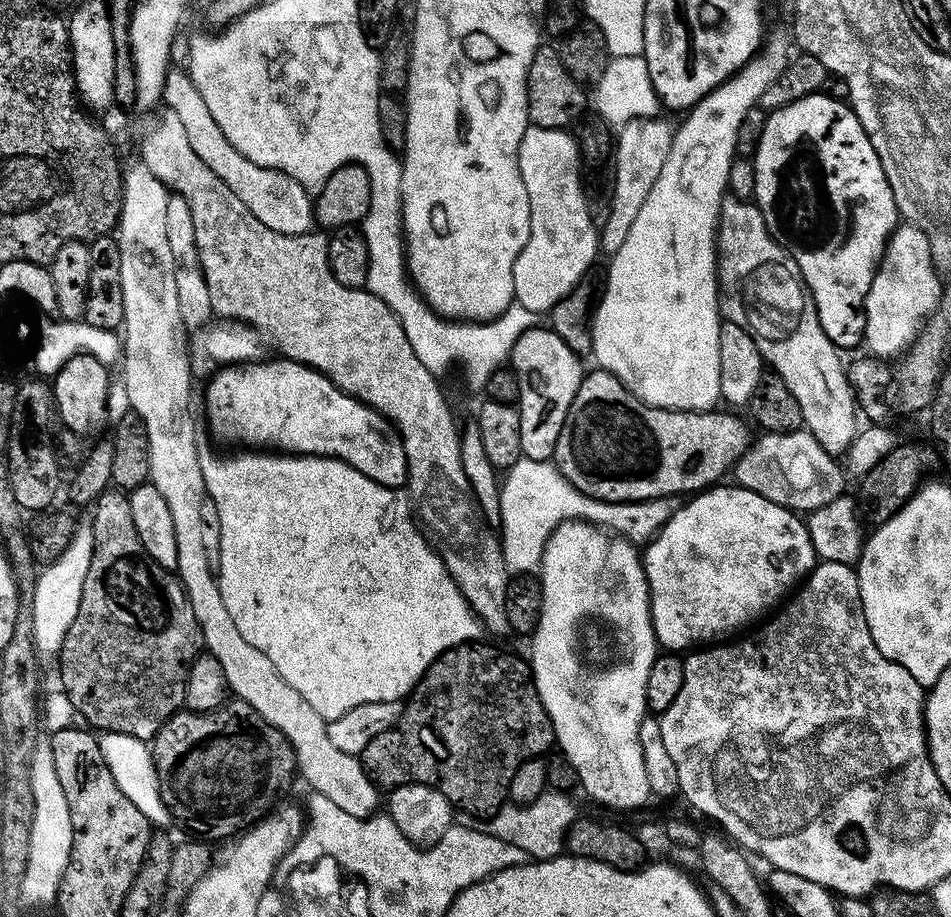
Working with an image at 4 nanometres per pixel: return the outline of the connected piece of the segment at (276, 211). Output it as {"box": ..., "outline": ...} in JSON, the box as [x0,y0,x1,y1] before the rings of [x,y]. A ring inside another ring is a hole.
{"box":[162,69,315,236],"outline":[[[169,69],[167,78],[164,79],[162,100],[169,111],[178,115],[178,122],[181,123],[194,154],[233,190],[238,200],[254,214],[258,222],[262,222],[270,230],[291,236],[307,235],[313,229],[315,205],[309,189],[302,187],[296,179],[290,178],[286,173],[276,168],[258,166],[238,152],[216,124],[206,102],[198,94],[191,76],[183,69]]]}

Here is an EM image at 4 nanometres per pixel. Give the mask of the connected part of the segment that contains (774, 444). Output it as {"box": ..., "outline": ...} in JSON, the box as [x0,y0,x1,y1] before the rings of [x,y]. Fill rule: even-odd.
{"box":[732,429,846,514],"outline":[[[807,429],[767,432],[760,436],[732,467],[733,481],[739,487],[754,490],[798,514],[812,513],[843,495],[846,479],[843,467],[836,464],[837,459]]]}

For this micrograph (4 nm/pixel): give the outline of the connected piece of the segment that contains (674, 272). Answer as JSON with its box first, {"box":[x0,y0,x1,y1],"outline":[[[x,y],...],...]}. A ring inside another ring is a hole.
{"box":[591,36,790,412],"outline":[[[776,36],[763,45],[735,76],[730,77],[724,84],[719,84],[710,94],[703,96],[687,113],[688,116],[681,122],[680,128],[675,129],[670,154],[666,154],[666,166],[662,166],[662,174],[654,182],[646,202],[642,202],[642,210],[638,210],[638,218],[634,218],[634,226],[630,226],[630,234],[626,234],[626,242],[622,242],[622,250],[611,253],[612,265],[608,268],[608,285],[602,288],[602,295],[596,305],[596,316],[592,319],[592,351],[591,355],[601,369],[614,373],[618,379],[627,386],[633,394],[644,404],[653,404],[656,408],[674,408],[678,412],[707,412],[715,409],[721,403],[720,399],[720,355],[718,354],[718,334],[722,317],[720,315],[720,290],[716,279],[716,226],[720,222],[720,206],[726,199],[724,187],[728,184],[728,175],[732,172],[732,160],[736,156],[736,139],[738,126],[742,126],[742,118],[760,102],[762,90],[778,78],[790,59],[790,51],[784,45],[784,40]]]}

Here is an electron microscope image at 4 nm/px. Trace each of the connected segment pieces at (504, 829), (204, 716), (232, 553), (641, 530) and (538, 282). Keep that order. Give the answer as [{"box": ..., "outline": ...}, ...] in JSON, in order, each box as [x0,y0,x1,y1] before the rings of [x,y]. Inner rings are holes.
[{"box":[484,791,578,859],"outline":[[[555,791],[544,792],[534,802],[525,805],[506,802],[494,815],[487,817],[484,824],[486,832],[502,841],[511,842],[526,850],[533,859],[552,859],[563,853],[567,843],[567,831],[578,812],[575,806],[562,794]]]},{"box":[150,698,297,838],"outline":[[[235,698],[229,699],[227,703],[219,708],[215,708],[213,712],[190,712],[181,710],[175,712],[167,722],[160,727],[158,734],[153,736],[150,741],[152,750],[152,760],[156,763],[156,773],[158,774],[158,782],[160,783],[160,793],[164,799],[164,805],[168,807],[168,815],[173,821],[181,820],[186,827],[192,832],[197,832],[197,837],[208,838],[204,836],[228,836],[235,837],[237,834],[243,833],[252,827],[253,824],[264,819],[273,811],[276,799],[279,798],[280,792],[284,792],[292,784],[292,776],[297,775],[296,771],[296,755],[290,746],[290,742],[282,735],[277,728],[270,726],[245,700]]]},{"box":[200,450,473,722],"outline":[[[248,450],[248,451],[245,451],[245,452],[248,452],[248,453],[246,453],[246,454],[245,454],[245,456],[207,456],[207,454],[204,454],[204,455],[201,455],[201,457],[200,457],[200,469],[201,469],[201,470],[202,470],[202,478],[203,478],[203,479],[204,479],[204,485],[205,485],[205,486],[206,486],[206,490],[207,490],[207,491],[208,491],[208,497],[209,497],[209,498],[210,498],[210,499],[211,499],[211,500],[212,500],[212,502],[213,502],[213,504],[214,504],[214,506],[215,506],[215,507],[216,507],[216,514],[217,514],[217,516],[218,516],[218,522],[219,522],[219,523],[220,523],[220,559],[219,559],[219,561],[218,561],[218,575],[219,575],[219,578],[220,578],[220,589],[221,589],[221,590],[222,590],[222,602],[226,602],[226,610],[230,610],[230,618],[234,618],[234,626],[238,626],[238,630],[239,630],[239,632],[241,632],[241,633],[242,633],[242,638],[246,638],[246,642],[250,642],[250,646],[254,646],[254,647],[255,647],[255,648],[257,648],[257,649],[258,649],[258,650],[262,650],[262,654],[266,654],[266,658],[270,658],[270,662],[274,662],[274,666],[275,666],[275,667],[276,667],[276,669],[277,669],[277,670],[278,670],[278,674],[282,674],[282,678],[283,678],[283,679],[284,679],[284,680],[285,680],[285,681],[286,681],[286,682],[290,682],[290,686],[294,686],[294,690],[298,690],[298,694],[302,694],[302,698],[306,698],[306,702],[310,702],[310,706],[314,706],[314,710],[318,710],[318,714],[319,714],[319,715],[320,715],[320,716],[321,716],[321,718],[323,718],[323,719],[324,719],[324,721],[325,721],[325,722],[327,722],[327,721],[329,721],[329,720],[333,720],[333,719],[334,719],[334,718],[338,718],[338,717],[339,717],[339,716],[341,716],[341,715],[342,715],[342,714],[346,714],[346,713],[347,713],[347,711],[348,711],[348,710],[354,710],[354,706],[362,706],[362,702],[400,702],[400,701],[403,701],[403,700],[404,700],[404,699],[405,699],[405,697],[407,697],[407,696],[408,696],[408,695],[409,695],[409,693],[411,693],[411,692],[412,692],[412,691],[413,691],[413,689],[415,689],[415,687],[416,687],[416,685],[417,685],[417,684],[419,684],[419,683],[420,683],[420,680],[421,680],[421,679],[422,679],[422,677],[423,677],[423,676],[424,676],[424,673],[425,673],[425,672],[427,672],[427,670],[428,670],[428,668],[429,668],[429,667],[430,667],[430,665],[432,665],[432,664],[433,664],[433,662],[435,662],[435,660],[437,660],[437,659],[438,659],[438,657],[440,657],[440,655],[441,655],[441,654],[442,654],[442,653],[444,653],[444,652],[445,652],[445,651],[446,651],[446,650],[450,650],[450,649],[451,649],[451,648],[453,648],[453,647],[454,647],[454,645],[457,645],[457,644],[467,644],[467,643],[469,643],[469,641],[471,641],[471,640],[472,640],[472,639],[473,639],[473,636],[472,636],[472,628],[471,628],[471,626],[470,626],[470,625],[468,625],[468,620],[469,620],[469,617],[468,617],[468,616],[467,616],[467,615],[465,615],[465,616],[466,616],[466,617],[464,617],[464,616],[460,616],[460,617],[458,617],[458,618],[457,618],[457,620],[456,620],[456,625],[454,625],[454,626],[453,626],[453,628],[452,628],[452,629],[450,629],[450,630],[449,630],[449,632],[448,632],[448,624],[447,624],[447,622],[446,622],[446,621],[444,621],[444,619],[446,619],[446,618],[447,618],[447,616],[448,616],[448,612],[452,612],[452,611],[454,611],[454,610],[455,610],[455,608],[456,608],[456,600],[457,600],[457,604],[458,604],[458,597],[459,597],[459,596],[460,596],[460,588],[459,588],[459,587],[458,587],[458,586],[457,586],[457,585],[456,585],[456,583],[455,583],[455,582],[454,582],[454,578],[450,578],[450,574],[449,574],[449,573],[448,573],[448,571],[447,571],[447,570],[446,570],[446,566],[445,566],[445,565],[444,565],[444,563],[443,563],[443,562],[442,562],[442,558],[441,558],[441,557],[440,557],[440,556],[439,556],[439,554],[437,554],[437,553],[436,553],[436,551],[435,551],[435,550],[434,550],[434,549],[433,549],[433,548],[432,548],[432,546],[431,546],[431,544],[429,544],[429,543],[428,543],[428,541],[427,541],[427,539],[426,539],[426,537],[425,537],[425,535],[424,535],[424,533],[423,533],[423,531],[421,531],[421,529],[420,529],[420,528],[419,528],[419,527],[418,527],[418,524],[417,524],[417,521],[416,521],[416,520],[415,520],[415,519],[414,519],[414,512],[413,512],[413,509],[412,509],[412,508],[411,508],[411,507],[410,507],[410,500],[409,500],[409,497],[408,497],[408,496],[407,496],[407,495],[405,495],[405,493],[404,493],[404,492],[403,492],[403,491],[400,491],[400,490],[397,490],[397,489],[395,489],[395,488],[387,488],[387,487],[386,487],[386,486],[382,486],[382,485],[381,485],[381,484],[379,484],[379,483],[378,483],[378,482],[374,482],[374,481],[373,481],[373,480],[371,480],[371,479],[370,479],[370,478],[366,478],[366,474],[362,474],[362,473],[361,473],[361,472],[359,472],[359,471],[358,471],[358,470],[354,470],[354,466],[350,466],[350,465],[349,465],[349,464],[347,464],[347,463],[346,463],[346,462],[342,462],[342,461],[341,461],[341,460],[334,460],[334,459],[332,459],[332,457],[330,457],[330,456],[297,456],[297,455],[295,455],[295,454],[273,454],[273,453],[272,453],[272,452],[271,452],[271,451],[268,451],[268,450]],[[287,604],[304,604],[304,624],[303,624],[303,622],[302,622],[302,621],[300,621],[300,620],[296,620],[296,616],[295,616],[295,614],[294,614],[294,613],[292,613],[292,612],[287,612],[287,610],[286,610],[286,609],[284,609],[284,607],[286,607],[286,606],[287,606]]]},{"box":[498,458,674,574],"outline":[[[522,458],[516,465],[507,469],[505,478],[498,488],[500,508],[500,523],[498,535],[503,541],[504,561],[512,574],[532,574],[539,569],[540,560],[544,556],[544,542],[552,537],[552,532],[559,524],[568,520],[586,520],[590,524],[599,524],[601,528],[633,542],[647,542],[659,532],[663,524],[668,521],[674,508],[667,499],[637,500],[626,504],[611,504],[609,500],[595,500],[580,491],[564,477],[556,468],[555,463],[546,460],[530,460]]]},{"box":[514,126,598,314],"outline":[[[530,126],[524,131],[518,150],[518,166],[522,182],[526,182],[526,198],[530,198],[530,236],[514,262],[514,300],[537,314],[551,313],[554,305],[589,275],[588,267],[598,257],[598,230],[590,222],[586,188],[580,185],[580,146],[570,133],[562,128]]]}]

